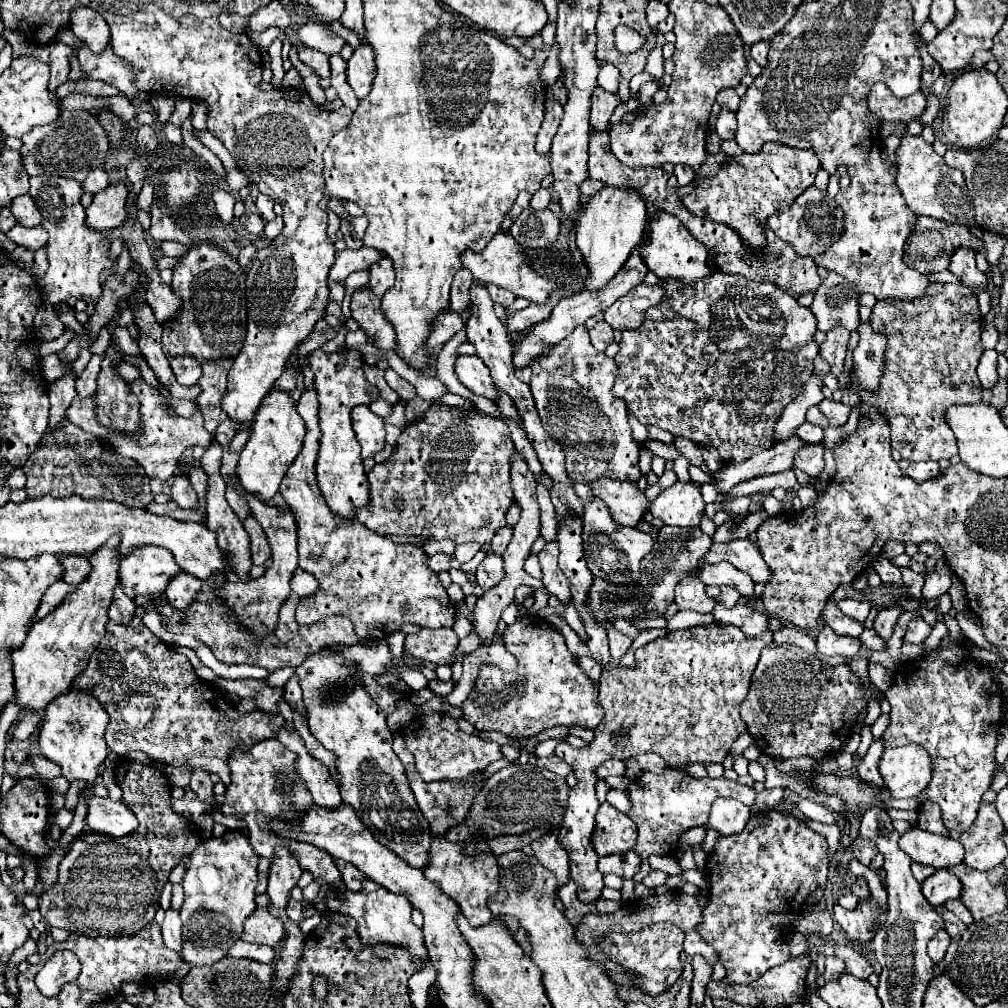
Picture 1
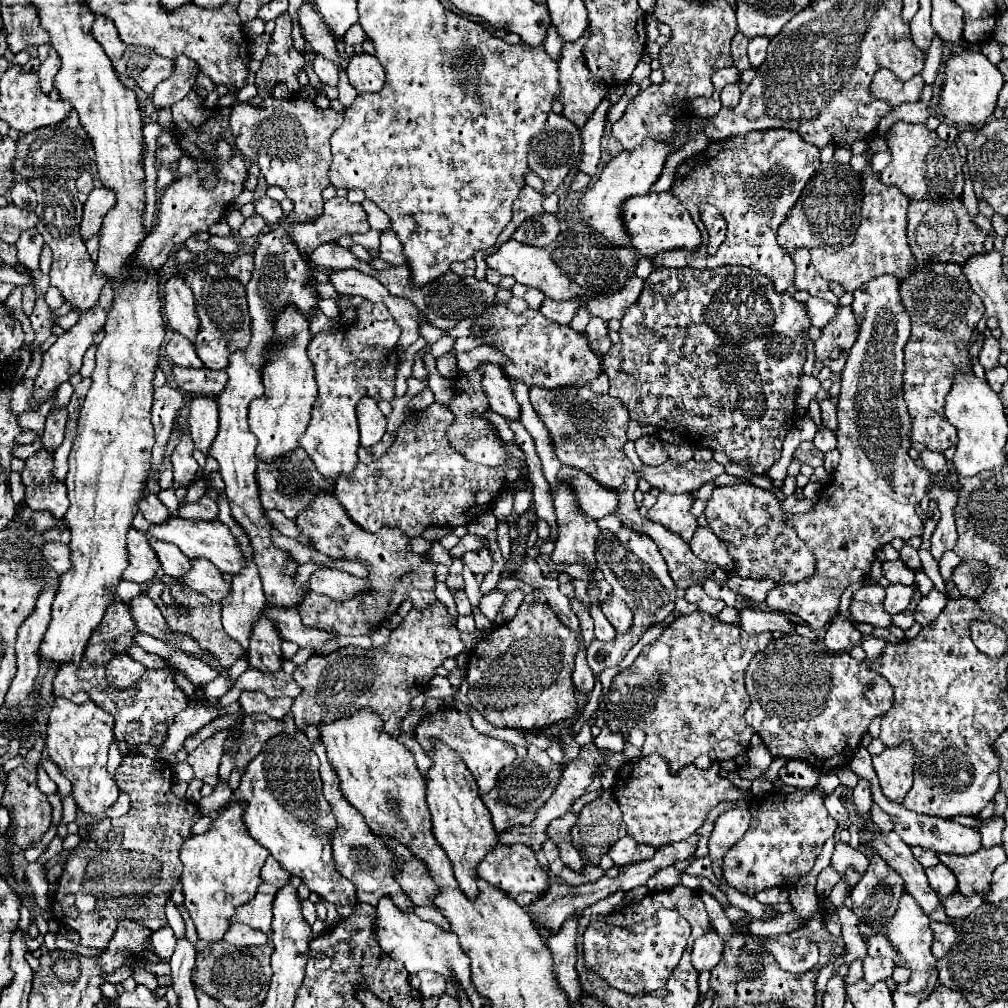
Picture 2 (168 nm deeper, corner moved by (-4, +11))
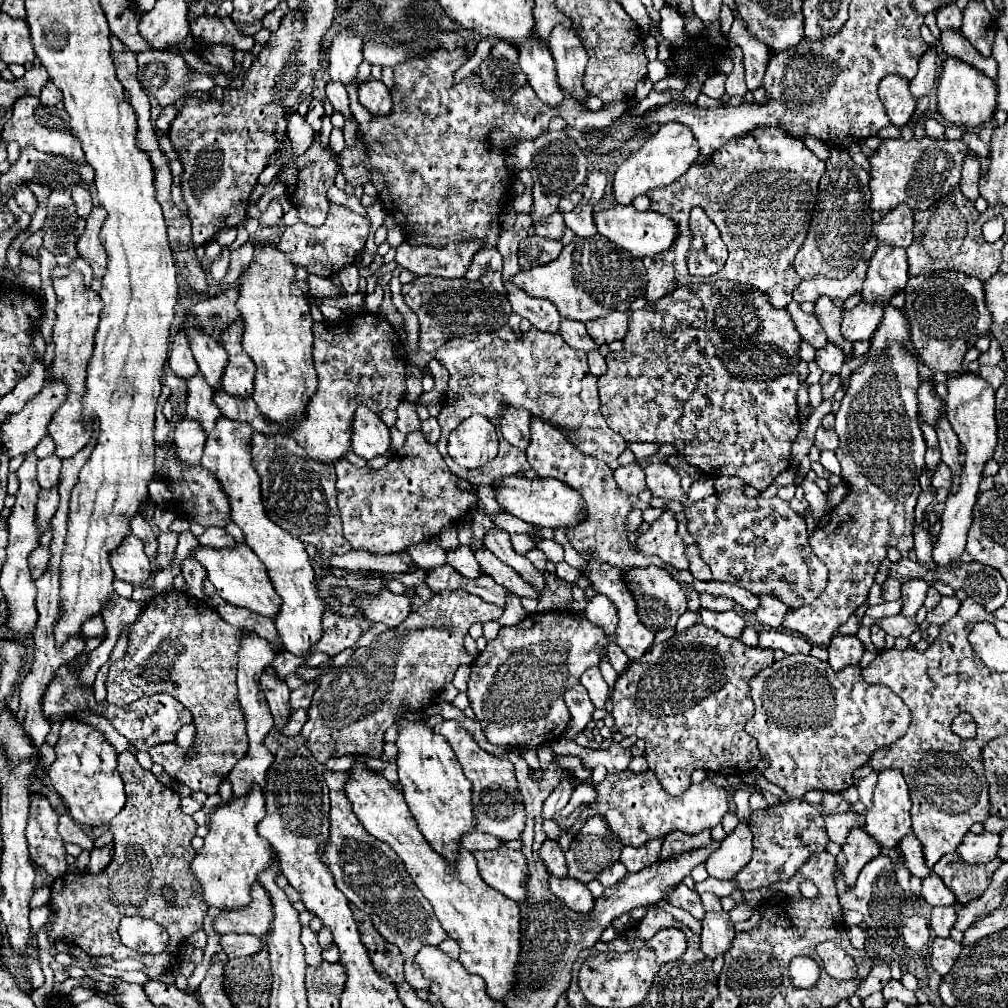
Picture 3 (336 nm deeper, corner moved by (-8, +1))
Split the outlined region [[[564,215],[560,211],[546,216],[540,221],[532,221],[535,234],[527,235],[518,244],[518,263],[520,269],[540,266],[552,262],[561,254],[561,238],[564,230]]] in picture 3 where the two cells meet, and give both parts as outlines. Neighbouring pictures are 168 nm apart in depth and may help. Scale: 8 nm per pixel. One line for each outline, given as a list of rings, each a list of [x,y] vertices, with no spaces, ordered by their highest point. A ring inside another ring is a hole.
[[[560,211],[554,212],[540,221],[532,221],[533,230],[537,236],[560,241],[563,236],[564,225],[564,215]]]
[[[537,234],[527,235],[527,238],[518,244],[519,267],[528,269],[552,262],[559,257],[563,248],[560,240],[537,236]]]

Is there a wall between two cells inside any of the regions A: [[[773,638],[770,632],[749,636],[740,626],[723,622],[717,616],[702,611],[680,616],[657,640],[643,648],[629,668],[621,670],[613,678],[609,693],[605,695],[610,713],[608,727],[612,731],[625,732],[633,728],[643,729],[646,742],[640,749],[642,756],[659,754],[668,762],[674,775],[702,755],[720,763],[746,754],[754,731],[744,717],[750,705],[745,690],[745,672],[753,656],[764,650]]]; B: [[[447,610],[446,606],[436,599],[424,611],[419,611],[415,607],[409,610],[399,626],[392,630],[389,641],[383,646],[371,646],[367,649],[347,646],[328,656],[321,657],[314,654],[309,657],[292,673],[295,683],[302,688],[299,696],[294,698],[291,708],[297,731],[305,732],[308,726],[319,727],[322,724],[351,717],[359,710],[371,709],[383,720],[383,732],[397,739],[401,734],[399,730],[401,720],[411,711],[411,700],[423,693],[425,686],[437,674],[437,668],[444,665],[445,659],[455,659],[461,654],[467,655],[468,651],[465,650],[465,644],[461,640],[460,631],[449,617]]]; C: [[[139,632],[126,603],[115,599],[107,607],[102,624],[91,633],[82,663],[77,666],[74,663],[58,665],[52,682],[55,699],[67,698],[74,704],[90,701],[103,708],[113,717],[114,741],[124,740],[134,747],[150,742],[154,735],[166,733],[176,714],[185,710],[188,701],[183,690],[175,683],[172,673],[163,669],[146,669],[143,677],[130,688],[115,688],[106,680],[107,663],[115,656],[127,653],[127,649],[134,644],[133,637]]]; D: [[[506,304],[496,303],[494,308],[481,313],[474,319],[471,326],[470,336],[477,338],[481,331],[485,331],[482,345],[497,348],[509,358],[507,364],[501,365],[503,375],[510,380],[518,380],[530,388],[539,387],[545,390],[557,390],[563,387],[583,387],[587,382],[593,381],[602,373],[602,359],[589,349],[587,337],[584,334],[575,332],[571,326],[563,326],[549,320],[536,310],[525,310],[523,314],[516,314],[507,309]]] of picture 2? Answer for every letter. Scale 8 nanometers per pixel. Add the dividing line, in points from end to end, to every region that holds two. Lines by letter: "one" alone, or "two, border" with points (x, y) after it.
A: one
B: one
C: one
D: one

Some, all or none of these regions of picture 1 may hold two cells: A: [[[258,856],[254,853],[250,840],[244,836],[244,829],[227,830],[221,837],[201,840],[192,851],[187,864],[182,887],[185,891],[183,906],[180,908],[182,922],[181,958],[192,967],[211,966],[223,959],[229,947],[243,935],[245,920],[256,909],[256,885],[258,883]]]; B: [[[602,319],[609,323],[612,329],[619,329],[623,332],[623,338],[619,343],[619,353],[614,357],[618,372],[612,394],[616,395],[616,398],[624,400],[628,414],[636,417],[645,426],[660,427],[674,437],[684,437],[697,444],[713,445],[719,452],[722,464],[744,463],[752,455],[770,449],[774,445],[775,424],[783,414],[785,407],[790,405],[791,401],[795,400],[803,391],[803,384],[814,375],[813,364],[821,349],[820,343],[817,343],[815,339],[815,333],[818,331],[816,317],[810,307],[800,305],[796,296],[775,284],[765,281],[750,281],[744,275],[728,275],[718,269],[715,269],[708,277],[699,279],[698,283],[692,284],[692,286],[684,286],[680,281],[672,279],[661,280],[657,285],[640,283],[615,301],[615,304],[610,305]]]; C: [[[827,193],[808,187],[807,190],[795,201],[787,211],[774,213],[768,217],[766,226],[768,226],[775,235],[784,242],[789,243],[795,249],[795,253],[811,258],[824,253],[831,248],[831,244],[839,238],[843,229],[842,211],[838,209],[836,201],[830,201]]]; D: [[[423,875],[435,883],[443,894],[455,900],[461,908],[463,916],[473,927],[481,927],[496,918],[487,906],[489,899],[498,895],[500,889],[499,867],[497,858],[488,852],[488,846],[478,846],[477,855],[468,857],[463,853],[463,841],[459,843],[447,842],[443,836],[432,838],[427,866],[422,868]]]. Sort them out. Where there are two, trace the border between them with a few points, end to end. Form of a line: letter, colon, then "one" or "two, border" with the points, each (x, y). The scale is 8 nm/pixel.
A: one
B: two, border (657, 284), (663, 288), (667, 297), (646, 312), (643, 322), (637, 328), (622, 331)
C: one
D: one

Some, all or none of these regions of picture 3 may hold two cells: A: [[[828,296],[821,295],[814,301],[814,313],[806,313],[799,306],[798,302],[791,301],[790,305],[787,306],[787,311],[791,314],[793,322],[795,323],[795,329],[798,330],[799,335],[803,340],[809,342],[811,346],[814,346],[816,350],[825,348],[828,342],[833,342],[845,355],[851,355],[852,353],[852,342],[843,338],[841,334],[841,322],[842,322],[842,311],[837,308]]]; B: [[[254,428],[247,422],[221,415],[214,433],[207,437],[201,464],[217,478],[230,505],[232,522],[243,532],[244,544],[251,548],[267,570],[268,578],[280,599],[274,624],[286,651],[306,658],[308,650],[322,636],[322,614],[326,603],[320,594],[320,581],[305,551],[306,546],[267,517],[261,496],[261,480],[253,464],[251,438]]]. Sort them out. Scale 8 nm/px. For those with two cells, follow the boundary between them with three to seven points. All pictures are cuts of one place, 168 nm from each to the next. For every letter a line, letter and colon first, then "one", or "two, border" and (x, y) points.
A: two, border (814, 312), (822, 327), (828, 341)
B: one

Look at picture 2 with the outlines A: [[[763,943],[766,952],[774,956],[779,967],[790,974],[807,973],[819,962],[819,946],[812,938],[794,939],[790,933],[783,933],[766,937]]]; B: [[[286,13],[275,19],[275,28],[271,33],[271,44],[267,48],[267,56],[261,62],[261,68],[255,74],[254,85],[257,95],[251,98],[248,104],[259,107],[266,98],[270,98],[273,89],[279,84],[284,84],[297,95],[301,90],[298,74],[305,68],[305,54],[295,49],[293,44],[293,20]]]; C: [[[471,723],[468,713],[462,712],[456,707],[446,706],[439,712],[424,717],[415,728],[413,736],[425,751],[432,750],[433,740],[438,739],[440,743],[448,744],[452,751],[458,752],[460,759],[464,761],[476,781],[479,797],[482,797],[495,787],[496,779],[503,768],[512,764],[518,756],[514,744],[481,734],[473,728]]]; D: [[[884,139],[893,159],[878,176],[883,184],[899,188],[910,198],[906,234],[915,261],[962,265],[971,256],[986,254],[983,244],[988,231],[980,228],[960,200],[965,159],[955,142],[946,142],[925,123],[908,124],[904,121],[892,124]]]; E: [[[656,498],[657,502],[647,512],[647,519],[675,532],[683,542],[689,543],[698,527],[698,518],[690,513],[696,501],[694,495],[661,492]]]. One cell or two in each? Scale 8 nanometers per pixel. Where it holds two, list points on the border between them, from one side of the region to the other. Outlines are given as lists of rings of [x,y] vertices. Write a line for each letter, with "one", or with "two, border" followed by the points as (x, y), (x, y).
A: one
B: one
C: one
D: two, border (910, 199), (935, 198), (959, 199)
E: one

